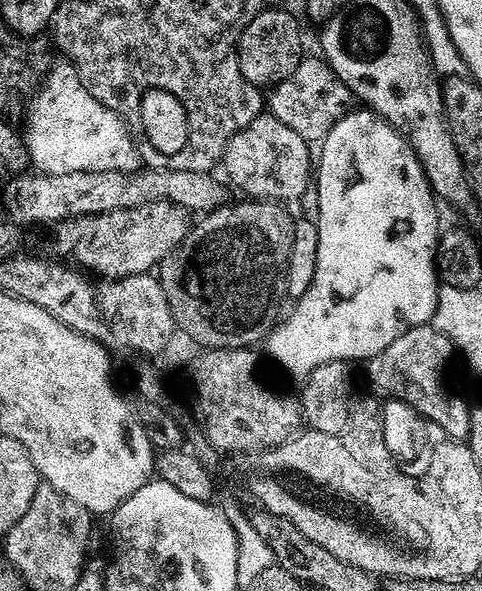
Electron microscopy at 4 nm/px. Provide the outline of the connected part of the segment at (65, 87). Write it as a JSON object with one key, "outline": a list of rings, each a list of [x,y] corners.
{"outline":[[[66,60],[58,64],[50,77],[52,82],[48,89],[35,98],[31,133],[24,137],[28,143],[31,165],[45,175],[83,170],[105,172],[119,167],[128,146],[124,140],[125,123],[120,116],[107,110],[101,102],[94,100],[94,96],[90,96],[90,92],[86,92],[71,62]]]}

